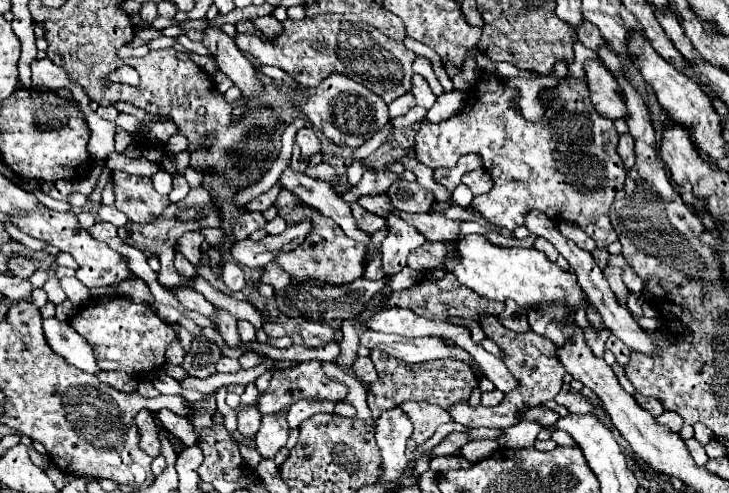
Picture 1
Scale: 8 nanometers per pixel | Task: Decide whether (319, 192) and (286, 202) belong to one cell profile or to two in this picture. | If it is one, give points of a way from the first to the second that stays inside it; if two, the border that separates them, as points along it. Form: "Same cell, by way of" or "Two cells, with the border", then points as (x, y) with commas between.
Two cells, with the border (282, 188), (293, 191), (302, 200), (302, 204), (314, 207), (317, 211), (320, 211), (320, 214), (331, 218), (332, 222), (335, 222), (339, 227)

